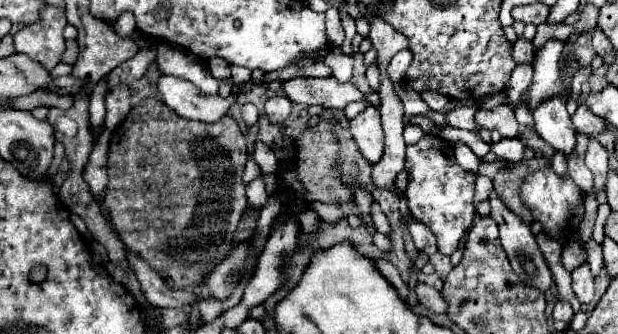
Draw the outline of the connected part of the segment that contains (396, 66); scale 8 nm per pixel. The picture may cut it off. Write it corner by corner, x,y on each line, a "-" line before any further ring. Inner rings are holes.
402,50
398,52
392,60
390,60
390,66
388,66
388,74
390,74
390,80
392,82
402,82
404,76
406,76
406,70
412,62
412,52
410,50

